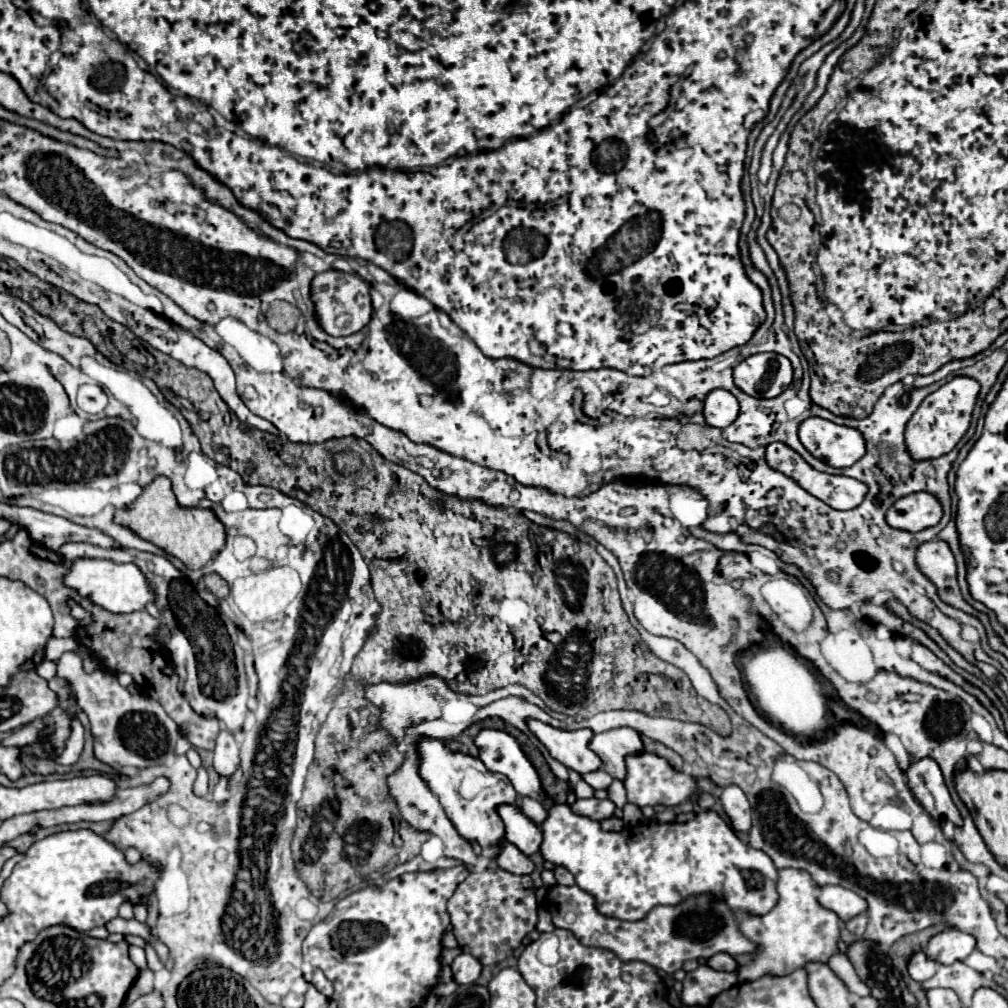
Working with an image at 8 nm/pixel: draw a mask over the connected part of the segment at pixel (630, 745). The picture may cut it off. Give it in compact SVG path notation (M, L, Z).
M614 728L602 734L594 734L590 748L602 758L602 768L616 780L626 778L624 758L628 754L640 754L644 750L642 738L632 728Z

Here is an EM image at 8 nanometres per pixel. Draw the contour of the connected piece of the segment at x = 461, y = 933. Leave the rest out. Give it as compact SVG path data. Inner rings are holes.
M490 866L480 874L470 874L456 888L448 900L448 912L462 952L472 954L482 966L492 966L512 956L524 936L536 928L536 888L530 876L516 876L498 866Z

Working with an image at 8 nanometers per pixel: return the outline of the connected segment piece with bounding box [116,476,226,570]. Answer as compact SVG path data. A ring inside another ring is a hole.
M158 476L152 484L148 484L144 492L128 508L116 510L116 522L120 522L122 526L128 526L136 536L156 544L166 554L176 556L190 570L198 570L206 566L210 558L226 542L226 532L222 522L210 510L182 508L176 502L176 496L172 494L170 480L164 476Z

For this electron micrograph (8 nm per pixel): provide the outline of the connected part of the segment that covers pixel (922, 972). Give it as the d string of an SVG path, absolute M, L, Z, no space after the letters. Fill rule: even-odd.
M918 952L908 962L908 974L910 974L912 980L916 980L916 982L922 984L922 982L926 982L928 978L932 978L936 974L938 966L940 964L938 962L930 962L924 952Z

